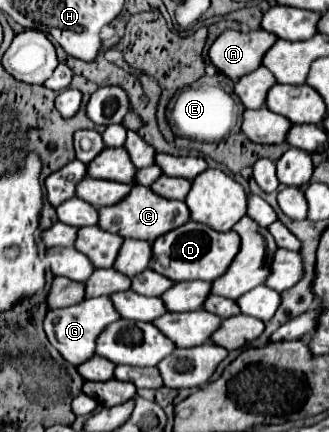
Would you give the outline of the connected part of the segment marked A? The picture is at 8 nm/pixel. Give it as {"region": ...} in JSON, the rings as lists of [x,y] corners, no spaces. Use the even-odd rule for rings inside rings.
{"region":[[[262,29],[250,33],[224,31],[212,43],[208,57],[222,75],[236,81],[260,65],[264,53],[270,49],[274,41],[276,35]]]}

